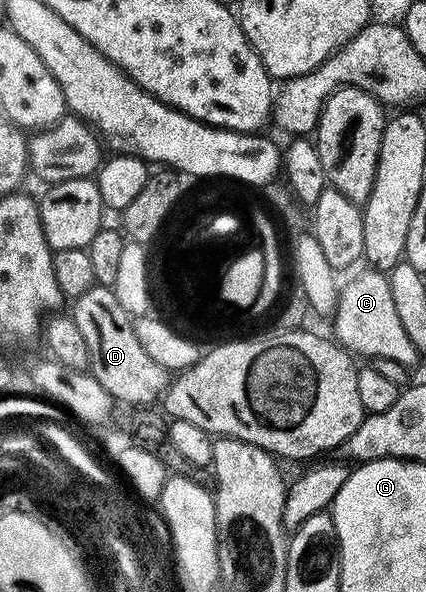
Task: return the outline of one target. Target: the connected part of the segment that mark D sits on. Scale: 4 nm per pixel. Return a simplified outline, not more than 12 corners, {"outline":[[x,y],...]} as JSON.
{"outline":[[114,288],[74,298],[89,372],[116,402],[150,406],[169,373]]}

